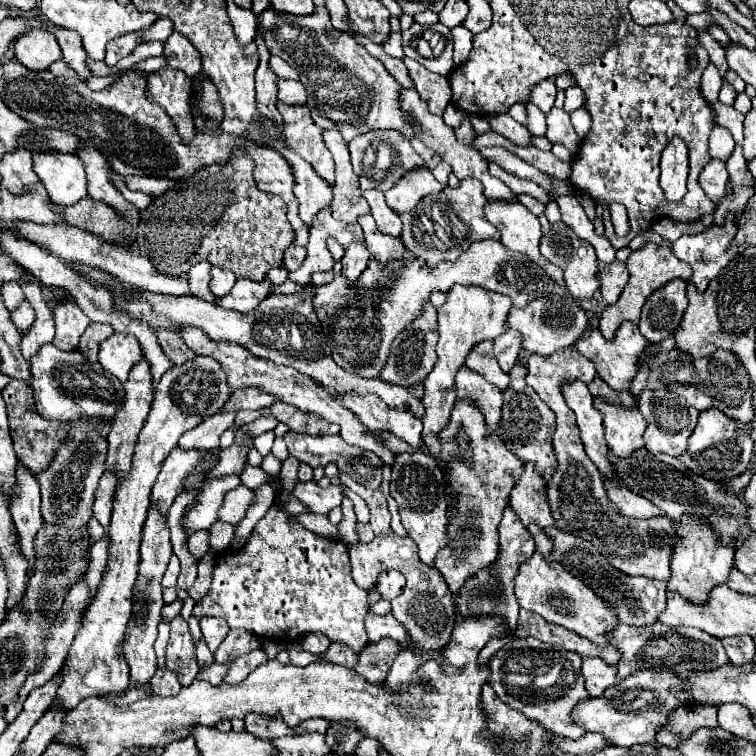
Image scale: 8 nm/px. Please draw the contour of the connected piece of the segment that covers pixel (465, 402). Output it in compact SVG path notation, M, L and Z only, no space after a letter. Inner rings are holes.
M459 399L453 407L447 427L437 435L441 443L441 471L447 483L447 501L457 501L457 509L447 507L447 547L437 555L435 567L445 577L451 593L463 585L463 581L475 571L489 567L497 559L497 525L501 521L503 509L507 507L509 491L523 473L523 463L505 447L505 443L489 433L483 413L469 399ZM457 433L467 437L467 451L471 459L461 459L461 447L457 443Z

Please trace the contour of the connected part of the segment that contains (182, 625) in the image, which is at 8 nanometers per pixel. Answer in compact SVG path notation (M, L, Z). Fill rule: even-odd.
M177 615L169 625L171 625L171 637L169 637L169 645L167 645L167 663L165 665L171 671L179 673L179 681L185 687L185 685L193 683L195 675L199 673L193 637L189 633L187 621L181 615Z

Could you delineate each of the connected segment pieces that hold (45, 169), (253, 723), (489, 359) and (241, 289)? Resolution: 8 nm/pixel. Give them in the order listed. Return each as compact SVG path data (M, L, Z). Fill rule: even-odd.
M33 155L33 171L43 181L51 201L57 205L75 205L87 197L87 173L77 155Z
M255 713L245 717L245 729L249 733L253 733L255 737L261 739L275 739L275 737L283 737L283 735L291 735L293 729L289 729L281 717L277 719L265 719L265 717L257 717Z
M481 341L481 343L477 343L471 349L469 357L465 359L465 365L469 369L479 371L489 383L497 385L501 391L509 385L509 375L501 371L501 367L499 367L499 363L497 363L497 359L493 355L493 341Z
M237 279L237 283L231 289L231 293L219 299L219 305L227 307L227 309L241 311L241 313L249 313L265 297L269 297L269 289L271 289L269 281L257 283L257 281L249 281L249 279Z

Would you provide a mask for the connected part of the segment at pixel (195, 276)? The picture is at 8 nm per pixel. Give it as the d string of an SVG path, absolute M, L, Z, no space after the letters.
M207 261L203 263L197 263L187 275L189 275L189 285L191 285L191 291L193 295L201 297L201 299L216 304L216 297L209 290L209 282L211 280L211 267Z

